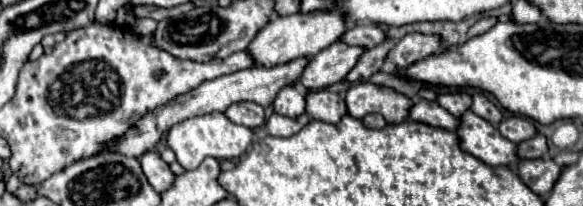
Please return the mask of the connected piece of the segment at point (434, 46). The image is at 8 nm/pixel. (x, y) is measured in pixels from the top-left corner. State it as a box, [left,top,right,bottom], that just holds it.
[386,32,442,68]

